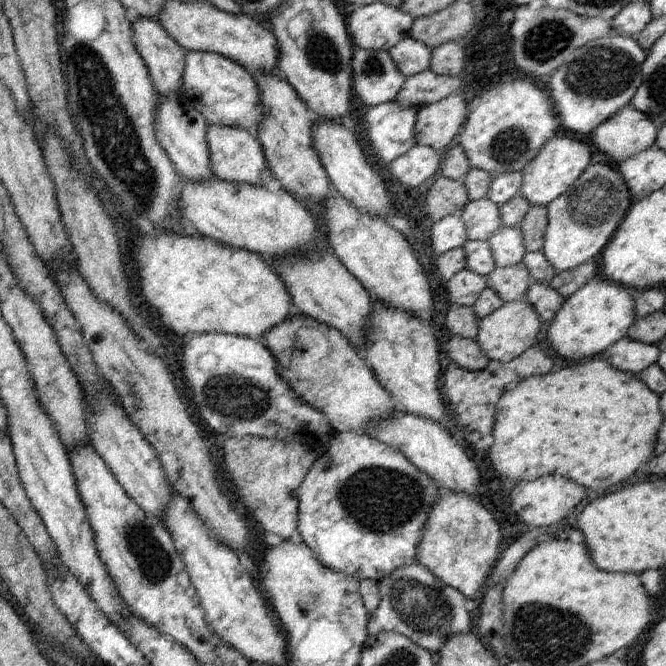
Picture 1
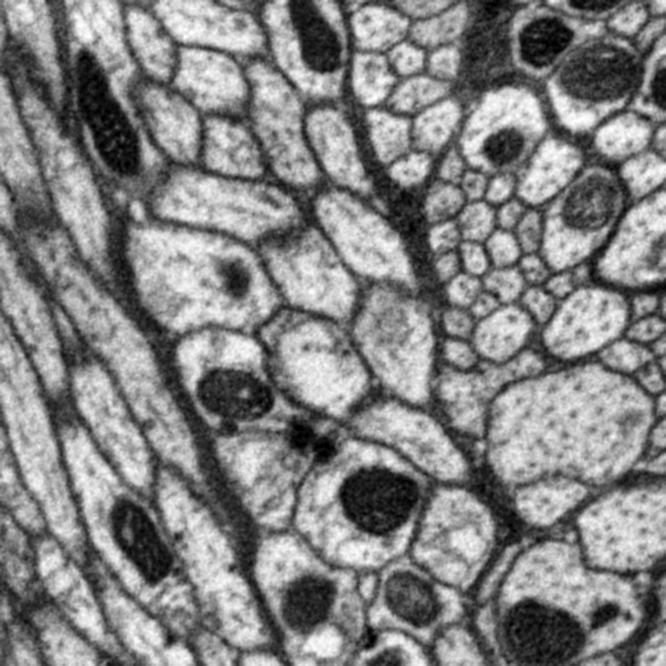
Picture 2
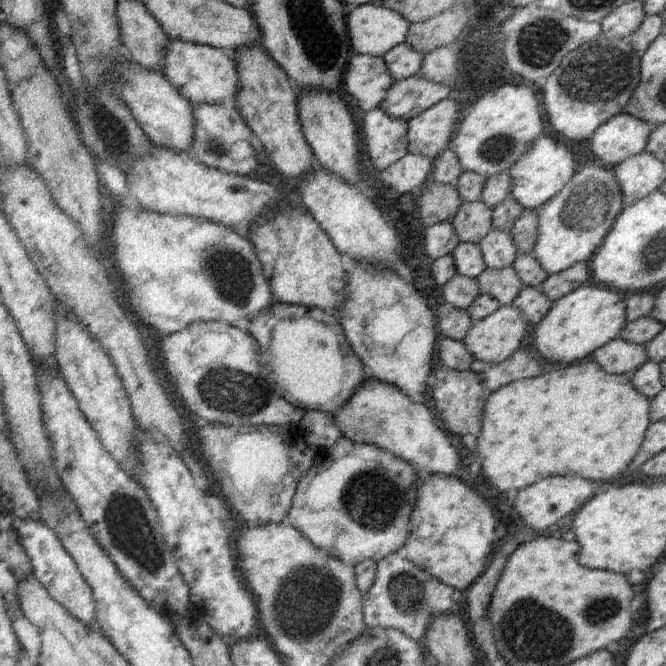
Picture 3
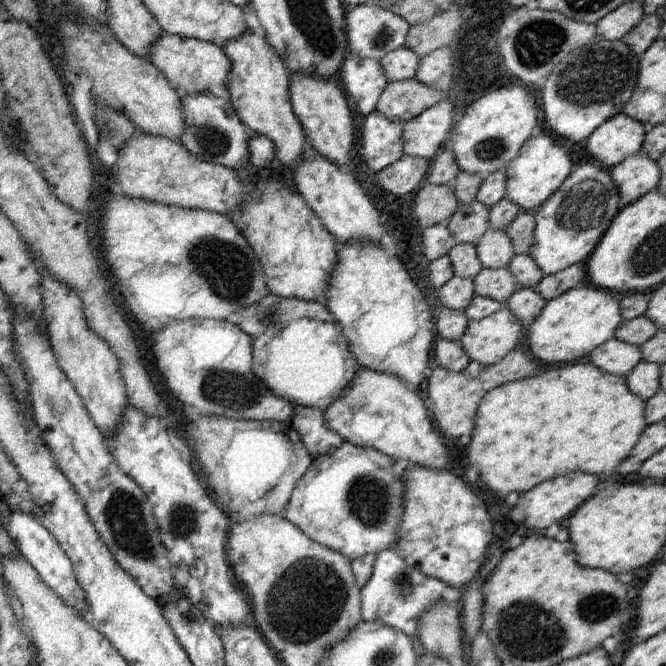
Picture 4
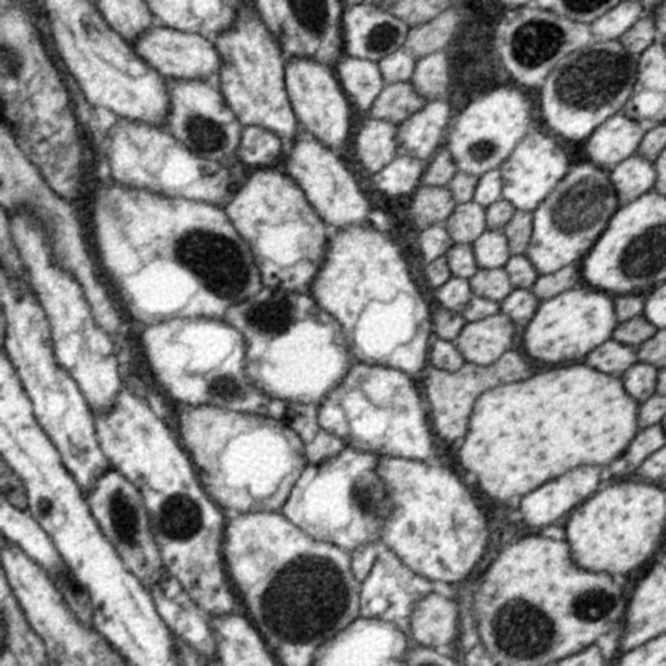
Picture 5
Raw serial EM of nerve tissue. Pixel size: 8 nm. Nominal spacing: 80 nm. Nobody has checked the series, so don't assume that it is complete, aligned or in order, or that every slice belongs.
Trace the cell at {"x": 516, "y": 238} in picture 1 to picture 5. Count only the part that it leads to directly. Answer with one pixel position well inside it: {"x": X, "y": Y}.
{"x": 491, "y": 249}

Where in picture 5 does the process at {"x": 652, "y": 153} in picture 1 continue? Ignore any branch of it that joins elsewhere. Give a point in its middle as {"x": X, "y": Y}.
{"x": 634, "y": 177}

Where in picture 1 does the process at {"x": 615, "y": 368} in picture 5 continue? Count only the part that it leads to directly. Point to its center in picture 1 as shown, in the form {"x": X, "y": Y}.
{"x": 627, "y": 355}

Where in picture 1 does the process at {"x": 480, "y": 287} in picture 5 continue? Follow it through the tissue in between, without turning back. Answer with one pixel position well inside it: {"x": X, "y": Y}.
{"x": 512, "y": 283}

